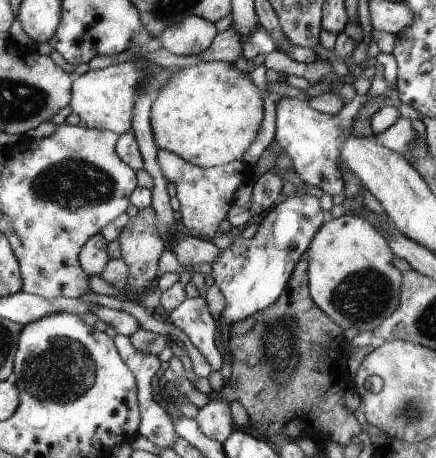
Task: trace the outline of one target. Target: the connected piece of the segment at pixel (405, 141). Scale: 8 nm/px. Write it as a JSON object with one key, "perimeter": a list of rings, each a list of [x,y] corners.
{"perimeter":[[[400,116],[388,130],[377,134],[375,137],[378,144],[404,156],[414,168],[417,168],[417,165],[414,164],[414,158],[412,158],[412,148],[410,148],[416,140],[416,131],[412,128],[409,118]]]}

